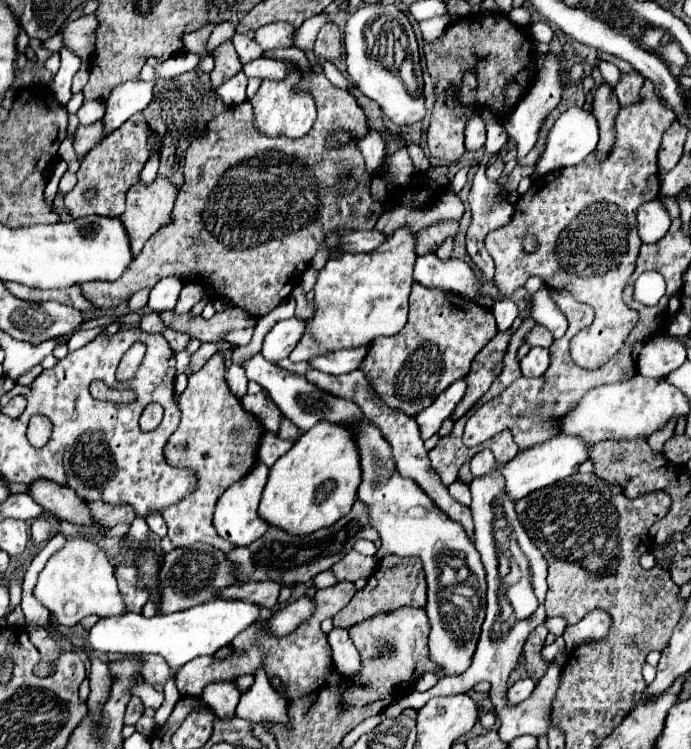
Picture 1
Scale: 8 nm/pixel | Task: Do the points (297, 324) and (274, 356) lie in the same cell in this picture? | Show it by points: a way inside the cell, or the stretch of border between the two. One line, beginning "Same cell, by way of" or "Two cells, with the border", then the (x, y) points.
Same cell, by way of (274, 338)

